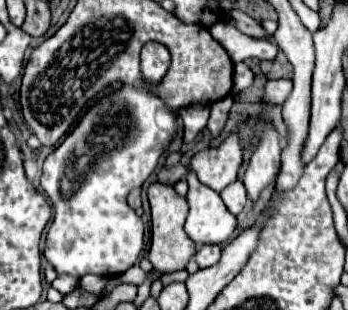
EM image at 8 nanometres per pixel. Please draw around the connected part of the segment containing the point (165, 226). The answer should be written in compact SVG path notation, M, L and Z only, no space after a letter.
M152 183L148 187L148 201L152 209L152 243L150 243L148 259L156 271L162 271L162 273L180 271L194 255L194 241L184 231L184 221L188 213L186 197L180 197L172 185Z

